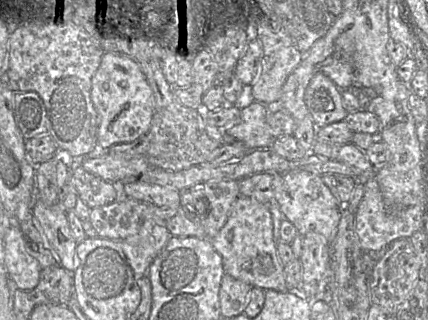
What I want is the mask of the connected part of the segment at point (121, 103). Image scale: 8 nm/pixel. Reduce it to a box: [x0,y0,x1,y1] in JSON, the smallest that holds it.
[90,52,155,150]

